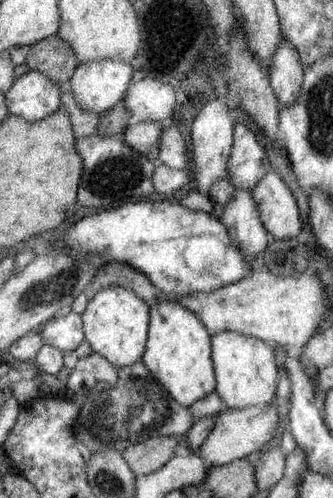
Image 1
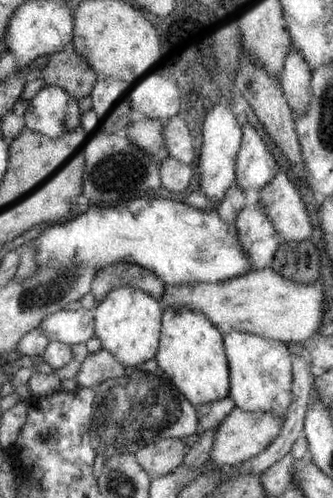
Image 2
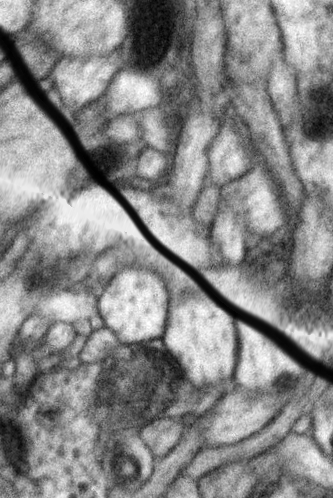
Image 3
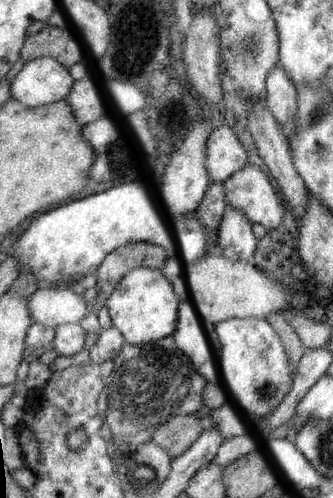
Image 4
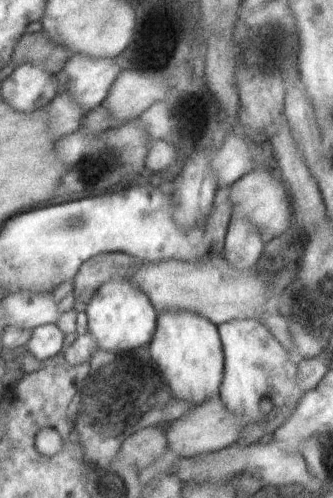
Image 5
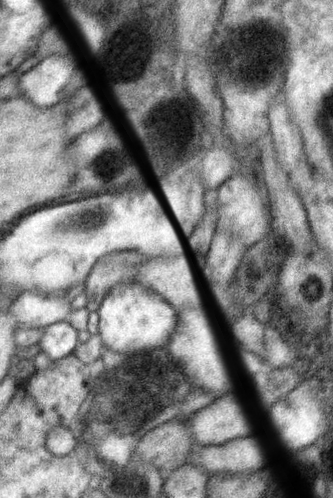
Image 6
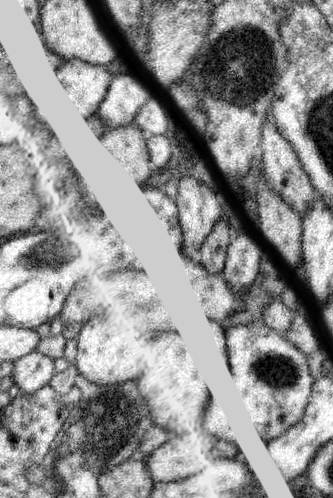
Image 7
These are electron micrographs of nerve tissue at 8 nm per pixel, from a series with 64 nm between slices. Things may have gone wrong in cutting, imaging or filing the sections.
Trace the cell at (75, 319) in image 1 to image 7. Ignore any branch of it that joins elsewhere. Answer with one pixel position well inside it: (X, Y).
(1, 344)

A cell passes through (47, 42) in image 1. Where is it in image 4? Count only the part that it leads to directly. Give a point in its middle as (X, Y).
(53, 42)

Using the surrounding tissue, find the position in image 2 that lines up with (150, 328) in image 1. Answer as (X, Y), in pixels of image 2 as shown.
(161, 324)

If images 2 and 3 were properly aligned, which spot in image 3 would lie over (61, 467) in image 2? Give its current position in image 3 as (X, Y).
(63, 444)

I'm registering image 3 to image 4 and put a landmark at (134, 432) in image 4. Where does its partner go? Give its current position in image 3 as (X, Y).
(121, 430)

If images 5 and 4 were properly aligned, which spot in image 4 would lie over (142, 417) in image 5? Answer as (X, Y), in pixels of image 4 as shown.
(173, 408)

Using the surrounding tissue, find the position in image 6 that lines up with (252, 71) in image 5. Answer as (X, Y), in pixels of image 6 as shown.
(235, 75)

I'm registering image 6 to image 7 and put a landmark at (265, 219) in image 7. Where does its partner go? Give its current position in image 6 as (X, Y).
(275, 208)

